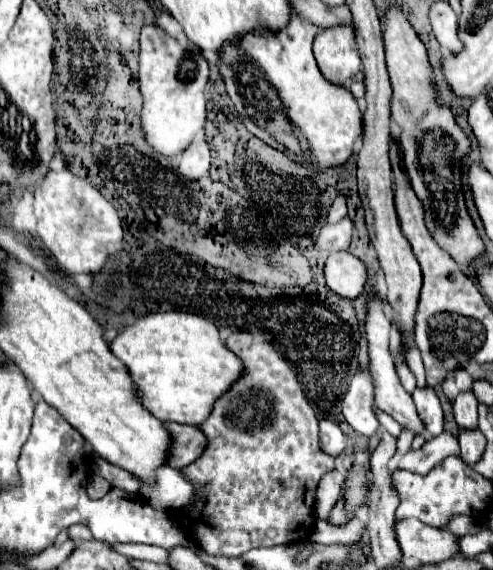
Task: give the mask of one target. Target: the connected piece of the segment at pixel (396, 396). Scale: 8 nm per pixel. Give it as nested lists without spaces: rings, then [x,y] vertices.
[[[375,292],[367,304],[367,316],[365,316],[365,332],[367,332],[367,344],[369,344],[369,372],[371,372],[371,380],[373,380],[373,388],[375,388],[375,406],[381,408],[383,412],[387,412],[389,416],[393,416],[401,426],[411,428],[415,434],[423,432],[423,424],[417,418],[417,410],[413,404],[413,398],[403,390],[403,386],[399,384],[399,376],[397,376],[397,368],[391,356],[391,348],[389,348],[389,332],[391,332],[391,324],[383,314],[383,300],[379,298],[379,294]]]

